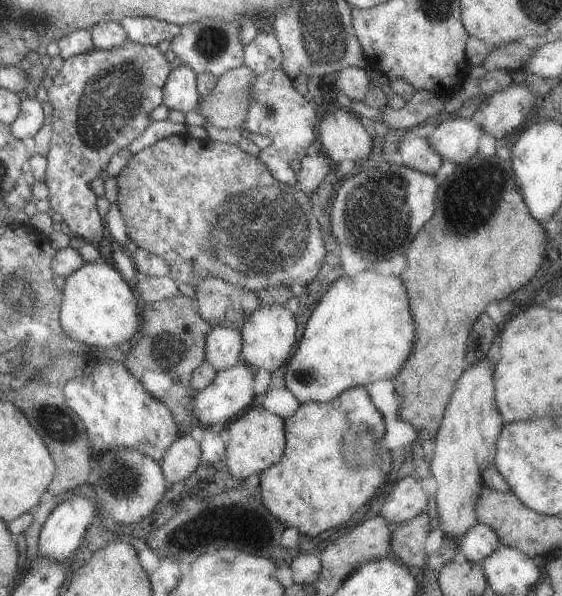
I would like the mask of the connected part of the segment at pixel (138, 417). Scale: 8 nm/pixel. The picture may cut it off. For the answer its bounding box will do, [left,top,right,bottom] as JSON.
[63,360,180,461]

